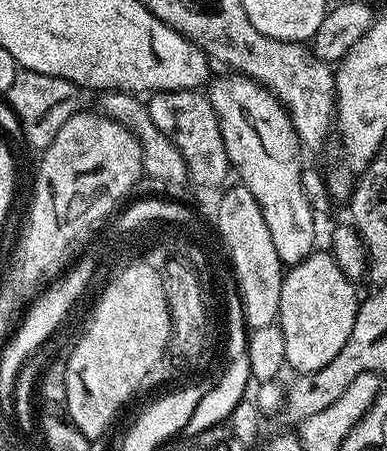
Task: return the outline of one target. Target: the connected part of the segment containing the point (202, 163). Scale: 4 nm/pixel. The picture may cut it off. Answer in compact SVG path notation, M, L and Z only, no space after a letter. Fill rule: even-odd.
M203 90L158 91L147 96L150 121L184 155L188 162L188 179L200 187L223 188L229 182L230 164L226 153L226 141L222 141L222 129L207 94Z

